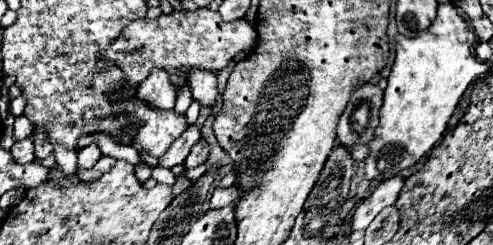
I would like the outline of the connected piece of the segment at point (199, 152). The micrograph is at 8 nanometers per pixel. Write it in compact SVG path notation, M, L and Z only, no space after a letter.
M200 139L200 141L198 141L194 147L192 147L190 155L186 157L186 161L184 161L184 167L186 167L186 169L198 167L200 163L204 163L204 161L206 161L206 157L208 157L208 151L210 151L208 143L206 143L204 139Z

